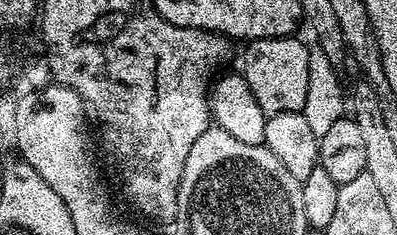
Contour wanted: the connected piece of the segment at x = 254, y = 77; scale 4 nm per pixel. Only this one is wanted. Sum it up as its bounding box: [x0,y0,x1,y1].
[244,36,310,114]

